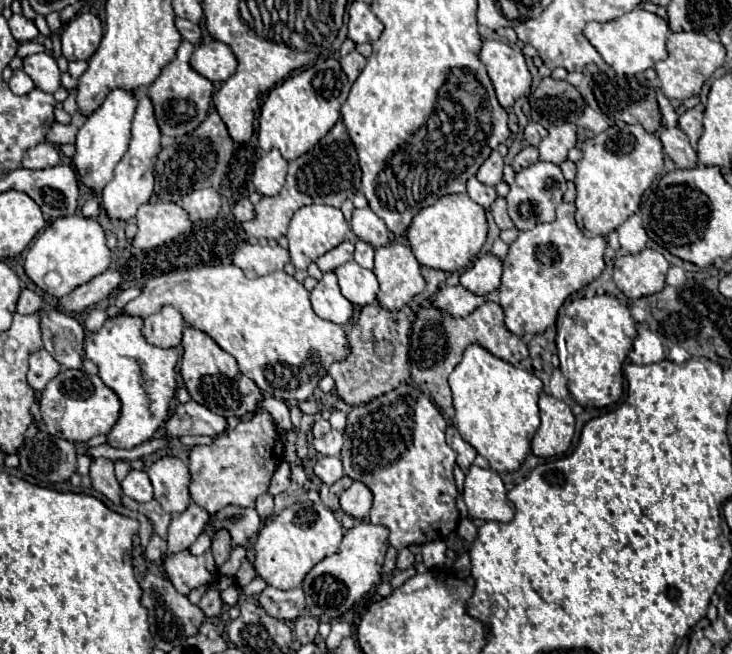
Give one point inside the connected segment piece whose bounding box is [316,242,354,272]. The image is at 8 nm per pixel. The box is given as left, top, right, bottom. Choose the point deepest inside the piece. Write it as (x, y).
(343, 252)

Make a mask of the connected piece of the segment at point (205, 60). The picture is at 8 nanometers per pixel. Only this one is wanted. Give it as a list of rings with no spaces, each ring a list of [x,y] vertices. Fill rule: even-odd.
[[[210,40],[210,42],[202,42],[200,46],[196,46],[190,66],[212,82],[224,82],[236,72],[238,60],[234,52],[230,50],[230,46],[218,40]]]

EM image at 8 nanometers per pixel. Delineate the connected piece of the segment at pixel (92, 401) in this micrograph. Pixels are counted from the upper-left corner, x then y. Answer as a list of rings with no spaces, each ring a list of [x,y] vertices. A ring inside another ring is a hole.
[[[62,370],[52,378],[42,392],[40,412],[46,424],[46,432],[68,442],[86,442],[92,436],[108,434],[120,418],[120,398],[110,390],[98,374],[86,374],[84,370]]]

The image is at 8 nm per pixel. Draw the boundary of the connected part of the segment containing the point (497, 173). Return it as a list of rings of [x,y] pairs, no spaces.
[[[494,150],[488,160],[480,166],[476,178],[482,182],[482,184],[488,184],[488,186],[496,186],[500,180],[502,180],[502,168],[504,168],[504,160],[500,156],[498,150]]]

